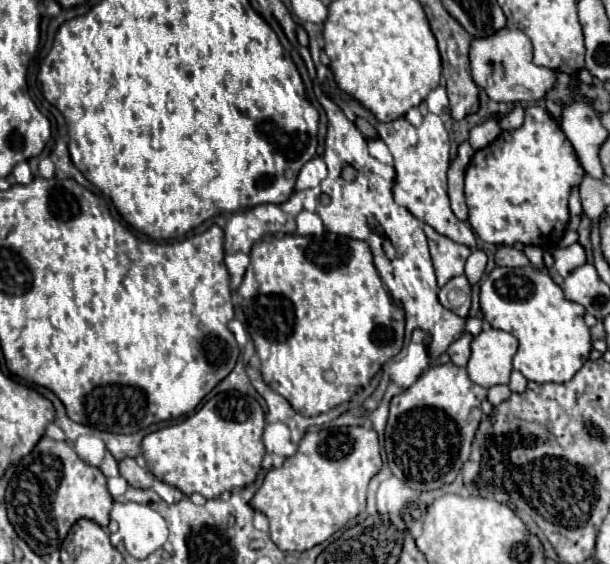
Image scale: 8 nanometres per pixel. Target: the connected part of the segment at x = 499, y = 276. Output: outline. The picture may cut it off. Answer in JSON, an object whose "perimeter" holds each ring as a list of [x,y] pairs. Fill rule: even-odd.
{"perimeter":[[[533,265],[527,267],[495,267],[481,283],[483,317],[501,331],[515,333],[519,351],[513,357],[513,367],[529,381],[537,383],[567,383],[589,359],[593,349],[591,331],[585,325],[585,307],[565,301],[561,287],[547,271]]]}

